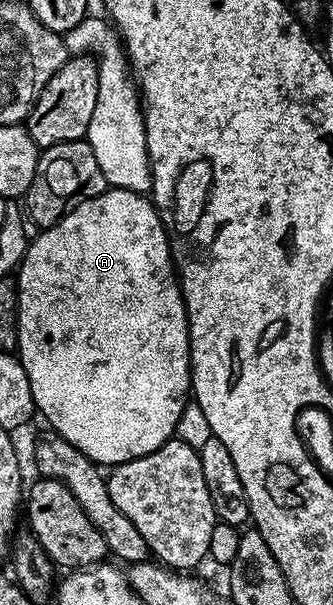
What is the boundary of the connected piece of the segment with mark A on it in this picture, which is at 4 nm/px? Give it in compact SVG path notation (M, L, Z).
M107 187L105 192L96 194L96 198L88 198L84 202L80 202L80 206L76 206L76 210L72 210L64 218L60 218L51 228L41 229L37 233L39 236L29 241L26 246L26 253L21 264L16 269L16 283L18 286L18 346L16 355L21 360L24 370L28 374L28 382L32 386L32 398L34 399L34 407L43 416L52 427L55 428L57 435L63 440L67 440L72 446L76 446L76 450L80 450L86 457L93 460L99 466L113 466L115 464L123 464L129 460L140 458L144 454L152 454L152 450L160 450L160 446L164 446L171 440L176 433L176 422L180 422L180 414L184 410L184 406L188 403L190 391L190 335L188 334L188 318L186 317L186 307L184 306L184 298L182 297L182 285L178 283L178 273L174 270L174 262L170 258L170 239L166 233L166 227L162 224L160 214L156 210L153 199L149 195L133 192L132 190L124 190L123 188Z

